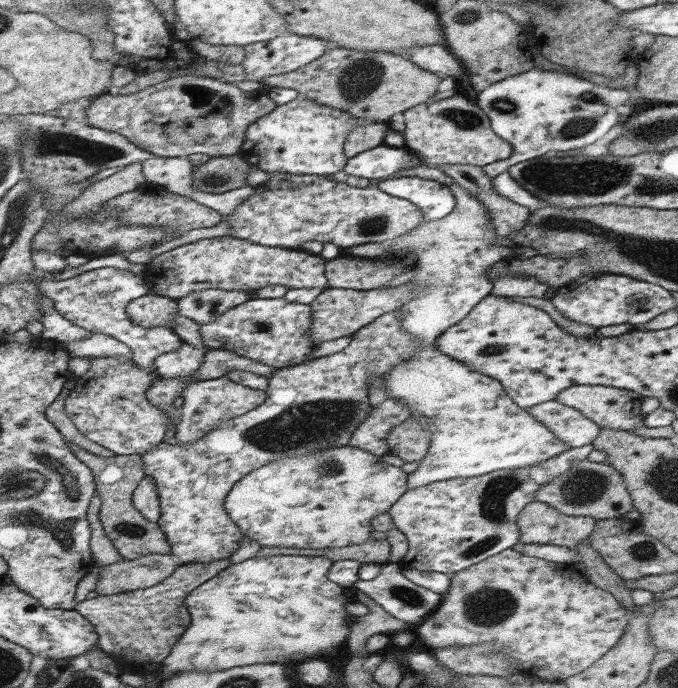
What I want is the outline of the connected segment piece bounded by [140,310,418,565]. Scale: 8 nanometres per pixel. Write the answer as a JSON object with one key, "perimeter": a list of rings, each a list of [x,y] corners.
{"perimeter":[[[398,310],[384,313],[351,335],[352,341],[341,352],[277,370],[271,377],[268,400],[256,410],[229,421],[222,421],[220,427],[216,427],[210,435],[194,443],[184,443],[175,437],[140,455],[144,458],[148,477],[154,476],[158,482],[164,511],[164,516],[159,521],[160,527],[169,538],[173,555],[178,557],[182,565],[208,565],[230,559],[240,550],[247,535],[230,516],[225,504],[232,489],[236,488],[244,477],[274,461],[350,444],[354,430],[358,429],[362,419],[372,409],[367,378],[384,378],[392,367],[402,361],[413,360],[414,351],[418,347],[416,338],[401,330],[401,321],[402,314]]]}

